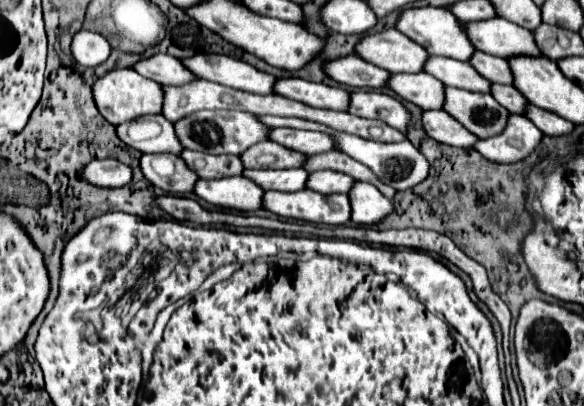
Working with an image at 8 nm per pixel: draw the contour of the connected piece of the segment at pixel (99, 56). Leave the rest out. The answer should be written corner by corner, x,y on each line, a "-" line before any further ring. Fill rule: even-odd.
80,30
74,40
72,40
72,54
74,60
86,68
96,68
100,64
104,64
110,56
112,48
106,42
106,38
102,38
96,32
88,32
88,30

